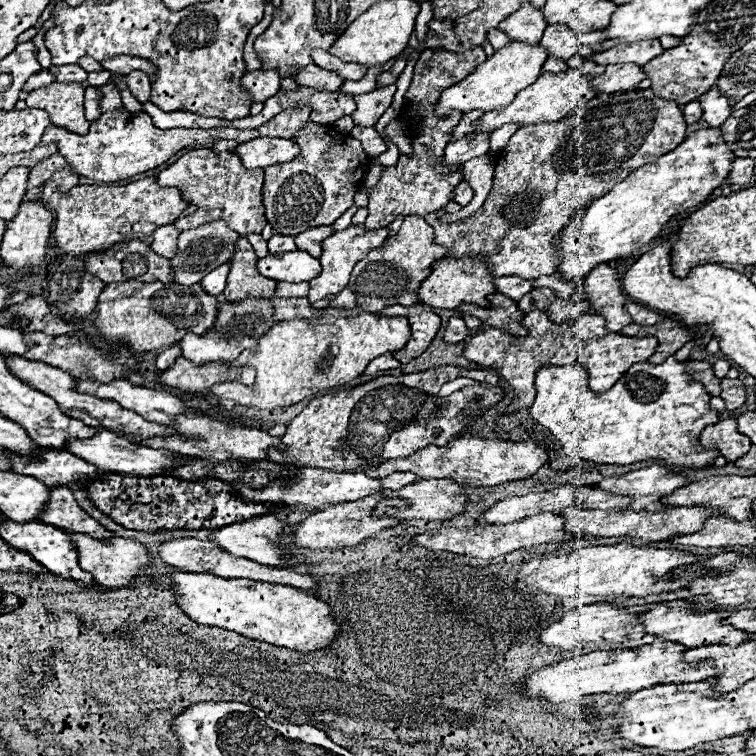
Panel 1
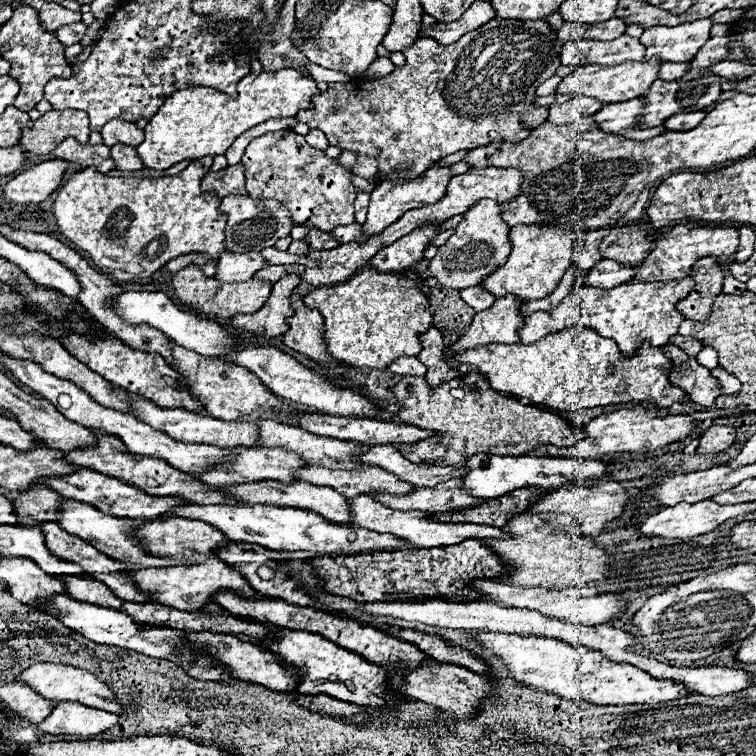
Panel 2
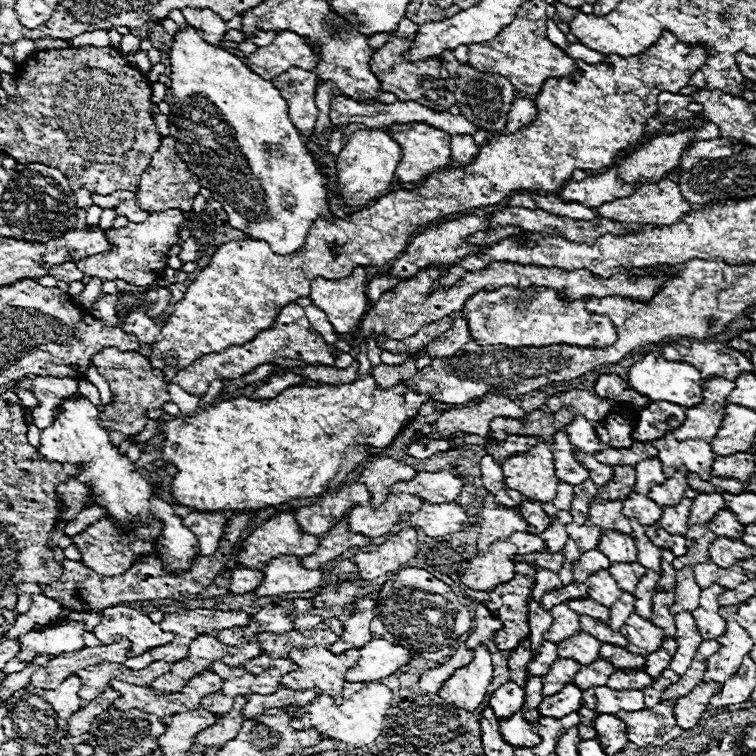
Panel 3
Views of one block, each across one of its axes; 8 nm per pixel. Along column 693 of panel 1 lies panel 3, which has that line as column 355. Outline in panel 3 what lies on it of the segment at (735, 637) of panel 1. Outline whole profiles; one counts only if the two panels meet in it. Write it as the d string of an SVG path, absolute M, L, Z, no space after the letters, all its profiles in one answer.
M360 598L354 604L354 612L350 616L346 616L346 620L342 622L344 632L340 636L340 640L336 640L334 644L328 644L326 648L330 648L332 652L346 652L350 648L362 648L362 644L366 644L366 640L372 640L372 632L370 632L370 624L372 624L372 610L374 610L376 602L370 598Z

